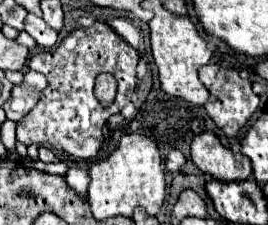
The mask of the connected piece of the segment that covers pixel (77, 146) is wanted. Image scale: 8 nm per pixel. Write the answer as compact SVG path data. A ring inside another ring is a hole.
M96 21L86 29L74 29L60 45L38 51L28 67L46 75L48 87L36 107L18 121L16 139L24 145L52 145L66 151L74 159L94 159L102 145L102 127L108 117L120 113L120 109L130 103L136 91L136 65L138 51L130 47L108 23ZM100 73L112 73L118 81L118 93L112 105L102 107L94 97L94 79Z

